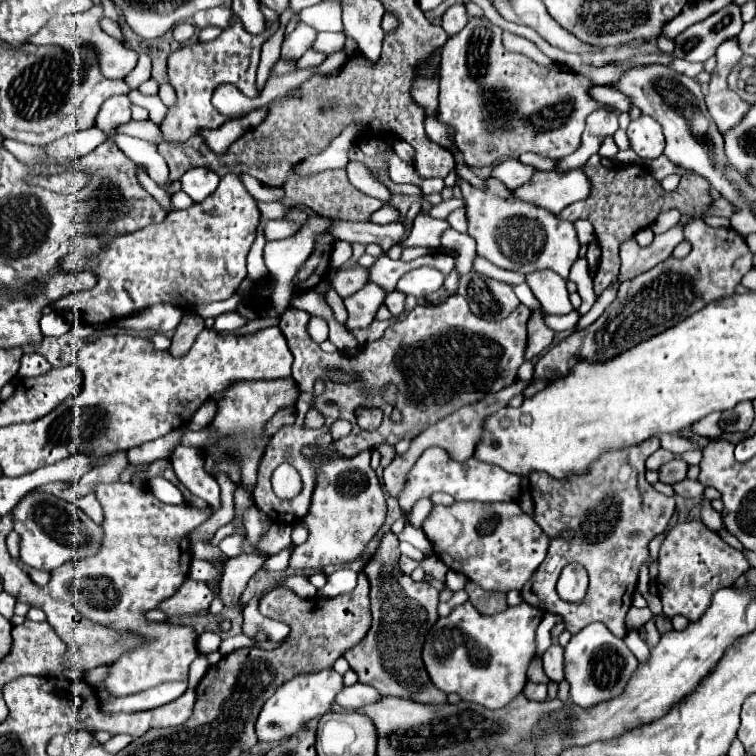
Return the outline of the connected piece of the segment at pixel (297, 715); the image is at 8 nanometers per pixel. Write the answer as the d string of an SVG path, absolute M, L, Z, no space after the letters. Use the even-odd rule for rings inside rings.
M333 668L324 669L324 671L318 671L318 673L310 673L310 675L296 675L294 679L286 681L266 701L266 705L262 707L262 711L258 715L258 721L256 721L258 741L274 743L274 741L280 741L280 739L288 739L304 723L312 721L314 717L328 713L328 709L334 703L334 697L340 691L340 687L344 687L342 675L338 675Z

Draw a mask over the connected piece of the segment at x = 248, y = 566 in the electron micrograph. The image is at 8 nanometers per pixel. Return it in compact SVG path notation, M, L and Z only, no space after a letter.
M238 555L238 557L230 557L224 563L224 571L221 578L220 596L224 606L236 607L238 603L242 603L242 593L246 589L248 579L262 569L264 561L268 559L268 555Z

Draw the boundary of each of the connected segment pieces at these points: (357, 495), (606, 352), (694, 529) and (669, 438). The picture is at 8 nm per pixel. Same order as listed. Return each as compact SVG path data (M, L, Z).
M316 445L302 449L306 459L322 459L322 465L316 469L310 511L302 519L308 529L308 539L304 545L294 547L290 557L290 567L294 569L318 569L354 561L386 519L384 493L370 465L371 451L362 451L350 459L326 457L328 451L326 447Z
M700 219L686 227L686 239L690 241L692 251L684 259L668 257L636 279L624 281L616 299L590 327L572 333L536 363L534 379L542 379L542 375L556 379L566 377L578 359L590 363L610 361L638 343L674 327L682 319L706 307L710 301L734 295L736 285L752 269L752 253L742 237L732 229L708 227Z
M684 521L684 523L676 523L664 537L662 545L660 545L660 553L658 553L658 579L656 579L656 587L664 605L664 615L666 617L674 617L674 615L684 615L686 619L694 621L700 619L702 611L706 611L706 607L710 605L712 595L722 589L722 587L730 587L734 585L734 581L748 569L750 565L746 563L746 557L742 555L742 551L732 549L730 545L726 545L714 531L710 531L702 521Z
M670 433L660 435L660 445L661 448L670 450L674 455L678 454L678 457L686 451L699 449L698 446L680 435L670 435Z

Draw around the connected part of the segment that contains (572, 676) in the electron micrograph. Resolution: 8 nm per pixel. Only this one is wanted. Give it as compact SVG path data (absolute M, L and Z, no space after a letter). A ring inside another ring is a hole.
M590 623L580 633L572 635L564 647L564 679L570 683L570 699L580 707L592 707L594 703L614 699L622 693L630 675L636 671L638 661L626 643L614 637L604 623Z

